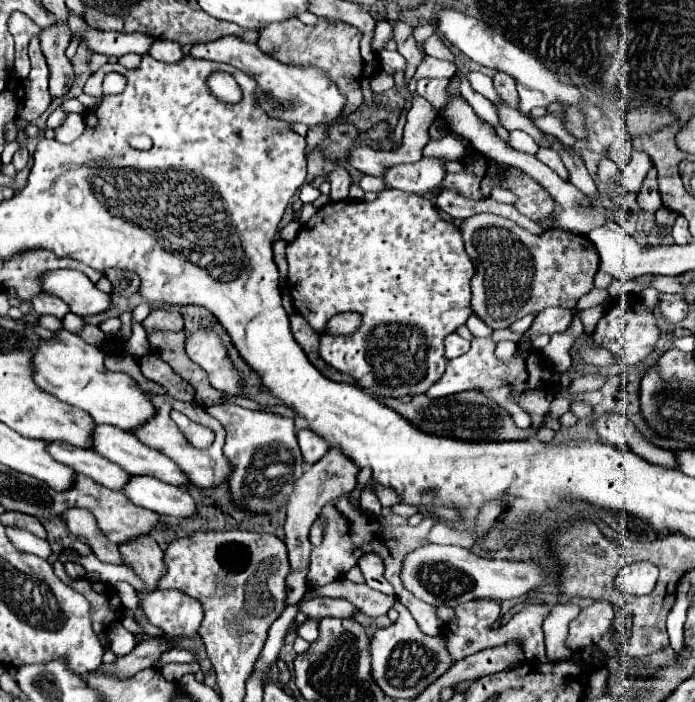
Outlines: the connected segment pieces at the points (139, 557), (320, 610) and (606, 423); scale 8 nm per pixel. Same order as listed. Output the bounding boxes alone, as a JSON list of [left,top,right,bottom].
[[120,537,166,593],[300,597,354,619],[594,413,678,469]]

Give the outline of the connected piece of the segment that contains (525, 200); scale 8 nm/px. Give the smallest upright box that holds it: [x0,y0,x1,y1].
[432,155,554,221]

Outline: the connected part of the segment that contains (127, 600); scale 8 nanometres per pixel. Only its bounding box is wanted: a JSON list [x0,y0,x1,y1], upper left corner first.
[114,583,138,611]

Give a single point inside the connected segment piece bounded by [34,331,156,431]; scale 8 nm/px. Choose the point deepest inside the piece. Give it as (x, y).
(73, 371)

